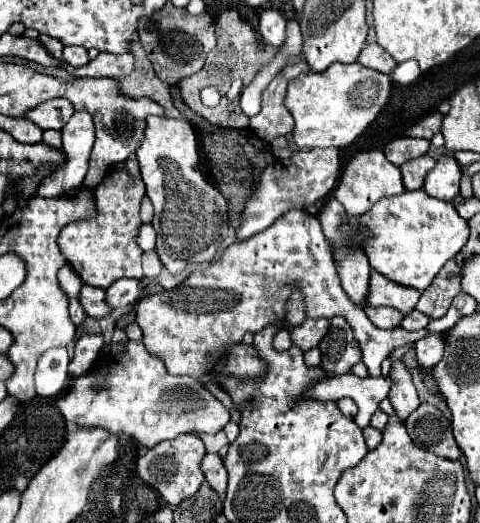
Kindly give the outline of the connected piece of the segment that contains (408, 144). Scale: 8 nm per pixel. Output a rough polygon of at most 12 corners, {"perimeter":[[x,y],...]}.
{"perimeter":[[398,137],[384,145],[388,161],[400,167],[426,155],[430,141]]}

